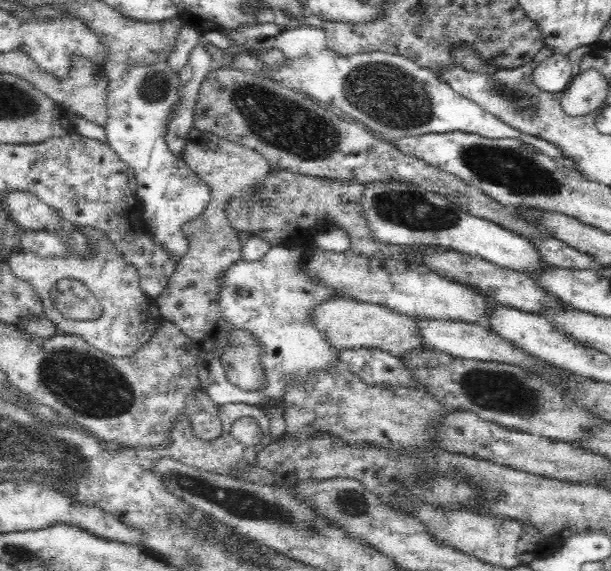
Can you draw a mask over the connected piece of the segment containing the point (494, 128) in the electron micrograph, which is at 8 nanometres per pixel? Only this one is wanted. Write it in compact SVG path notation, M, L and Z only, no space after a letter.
M309 25L286 29L274 36L268 48L280 48L287 62L275 68L269 78L309 99L313 96L317 104L340 115L363 122L375 135L385 139L420 136L428 132L444 134L460 131L488 139L518 139L554 160L567 161L561 150L551 142L510 127L486 112L476 101L454 92L446 81L413 60L382 51L334 55L326 47L325 40L323 28Z

